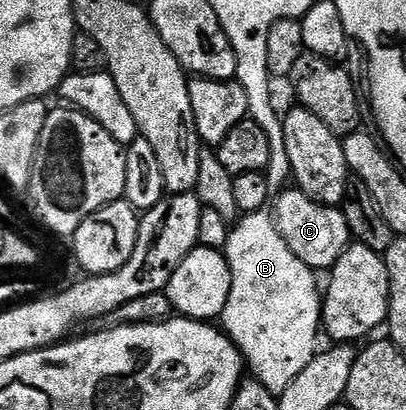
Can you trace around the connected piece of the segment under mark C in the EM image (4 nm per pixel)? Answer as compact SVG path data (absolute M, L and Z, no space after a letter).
M290 187L286 193L278 195L277 202L274 203L273 209L271 208L271 216L279 235L285 240L289 250L308 269L314 271L332 270L339 255L343 255L343 251L351 244L347 221L340 208L312 201L307 194L296 187Z

